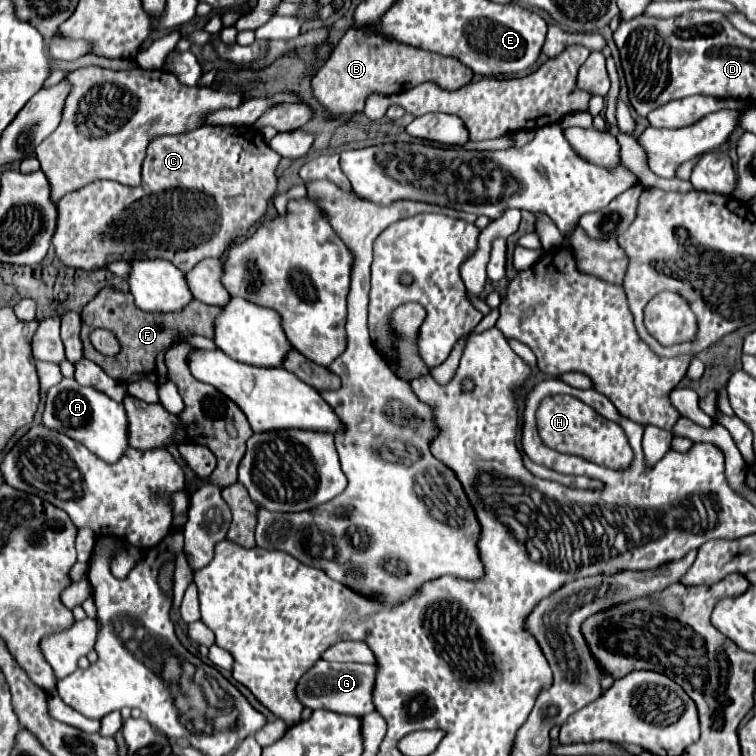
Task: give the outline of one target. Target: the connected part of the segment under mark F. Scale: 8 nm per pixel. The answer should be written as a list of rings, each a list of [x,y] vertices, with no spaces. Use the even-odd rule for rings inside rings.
[[[105,287],[89,305],[85,305],[81,313],[81,321],[83,321],[81,339],[83,339],[83,349],[85,349],[83,355],[85,359],[101,365],[117,381],[133,383],[145,377],[147,379],[153,377],[157,385],[163,385],[167,381],[167,367],[163,361],[167,349],[173,343],[177,343],[181,337],[189,337],[189,335],[203,335],[203,337],[213,339],[213,321],[217,319],[217,313],[221,313],[219,307],[205,305],[201,301],[191,301],[181,313],[145,313],[137,309],[131,293],[121,293],[111,287]],[[97,327],[103,327],[115,333],[121,345],[121,351],[115,357],[105,357],[93,349],[89,337],[91,337],[91,331]]]

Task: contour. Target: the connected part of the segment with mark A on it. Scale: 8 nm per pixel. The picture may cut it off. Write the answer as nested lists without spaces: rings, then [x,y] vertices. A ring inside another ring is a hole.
[[[63,379],[59,385],[49,389],[43,423],[45,427],[79,441],[107,463],[115,463],[129,449],[129,421],[125,407],[91,387],[81,387],[75,379]]]

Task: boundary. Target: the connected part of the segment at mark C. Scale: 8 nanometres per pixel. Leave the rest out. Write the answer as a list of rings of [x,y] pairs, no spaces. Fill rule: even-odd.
[[[207,125],[201,129],[195,129],[191,133],[181,133],[181,135],[165,135],[157,137],[149,143],[147,147],[147,157],[143,161],[143,173],[141,173],[141,185],[129,187],[121,185],[117,181],[93,181],[73,193],[67,193],[59,201],[59,219],[57,219],[57,231],[53,235],[53,247],[57,251],[57,257],[61,259],[63,265],[69,265],[73,269],[103,269],[113,261],[135,261],[135,259],[167,259],[173,265],[177,265],[181,271],[193,269],[199,261],[207,257],[221,257],[237,239],[243,239],[247,231],[267,213],[267,203],[269,199],[277,193],[277,165],[281,161],[281,155],[269,149],[265,143],[261,131],[253,127],[231,127],[231,125]]]

